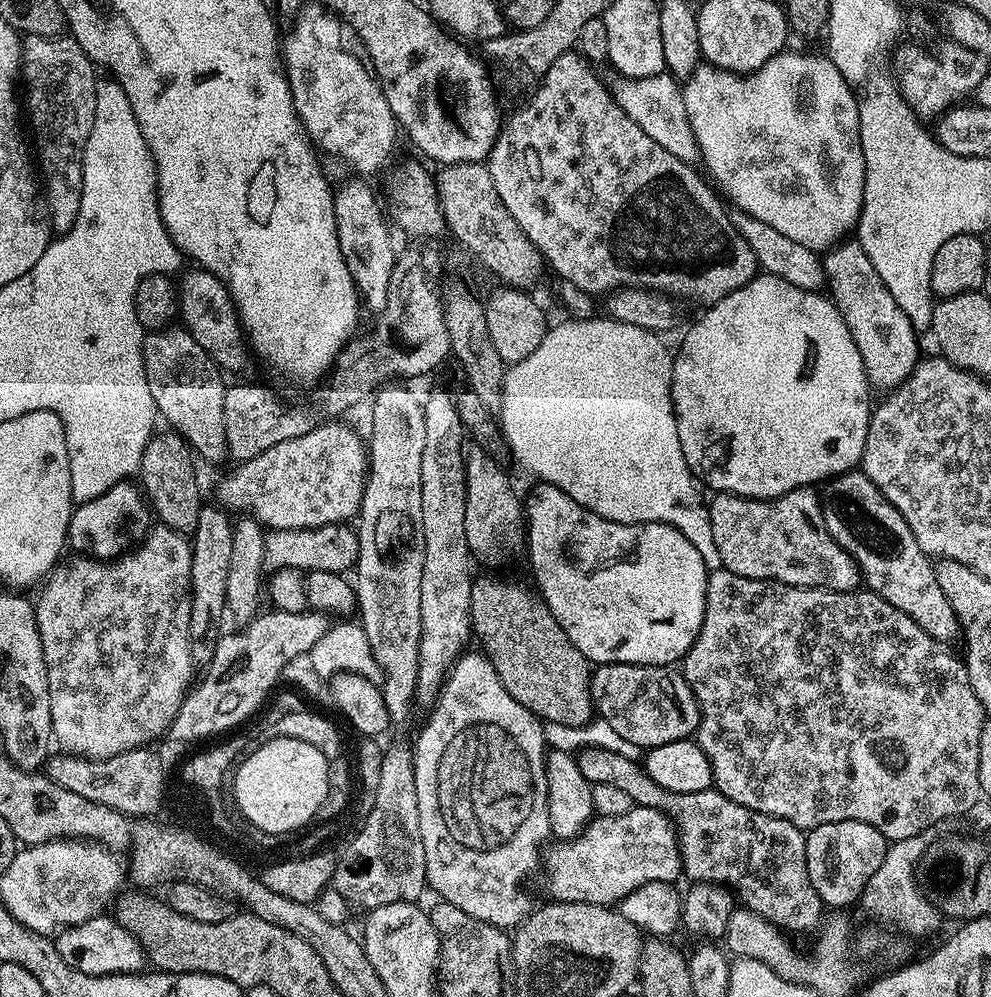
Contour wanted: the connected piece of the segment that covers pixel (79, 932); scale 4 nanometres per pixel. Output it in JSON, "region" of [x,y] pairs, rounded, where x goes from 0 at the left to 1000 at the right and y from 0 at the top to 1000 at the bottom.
{"region":[[[102,917],[74,931],[63,931],[55,936],[54,942],[59,957],[63,957],[63,965],[67,965],[67,969],[76,975],[110,979],[146,974],[147,960],[139,941],[123,930],[116,918]]]}

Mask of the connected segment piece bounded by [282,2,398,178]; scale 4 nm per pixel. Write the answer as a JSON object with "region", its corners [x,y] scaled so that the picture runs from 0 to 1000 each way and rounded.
{"region":[[[311,2],[303,9],[302,15],[298,17],[297,23],[299,23],[299,25],[296,26],[295,33],[292,34],[291,38],[290,36],[288,37],[285,48],[285,59],[291,73],[291,85],[295,91],[299,113],[302,114],[303,121],[307,124],[307,129],[311,132],[311,137],[315,139],[316,145],[318,145],[324,153],[332,152],[335,156],[344,156],[344,158],[347,159],[357,172],[359,172],[356,174],[362,175],[367,179],[374,178],[374,173],[381,172],[382,169],[391,162],[392,155],[395,154],[396,147],[400,144],[400,132],[402,133],[400,115],[396,113],[394,106],[390,102],[387,89],[384,88],[382,80],[380,80],[378,75],[373,71],[372,65],[368,63],[364,57],[363,61],[362,58],[359,57],[349,45],[347,45],[347,32],[343,29],[345,20],[340,13],[331,11],[331,9],[327,7],[326,3],[319,2],[319,4],[313,4],[313,2]]]}

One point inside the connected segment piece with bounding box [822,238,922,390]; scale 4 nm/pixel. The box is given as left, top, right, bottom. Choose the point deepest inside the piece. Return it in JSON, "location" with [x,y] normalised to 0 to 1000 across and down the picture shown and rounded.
{"location":[893,338]}

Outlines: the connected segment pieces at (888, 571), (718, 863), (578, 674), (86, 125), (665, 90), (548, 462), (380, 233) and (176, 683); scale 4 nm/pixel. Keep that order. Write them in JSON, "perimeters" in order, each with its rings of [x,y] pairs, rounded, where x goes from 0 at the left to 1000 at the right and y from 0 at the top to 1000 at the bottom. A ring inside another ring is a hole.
{"perimeters":[[[[871,471],[851,473],[830,486],[829,509],[836,531],[846,544],[862,560],[875,593],[890,599],[898,608],[910,612],[934,632],[948,646],[961,648],[970,641],[969,625],[947,588],[941,563],[926,548],[914,520],[878,483]]],[[[606,750],[588,751],[581,758],[581,763],[583,772],[587,772],[587,780],[591,780],[594,786],[612,785],[628,792],[631,796],[636,796],[639,807],[662,810],[665,814],[671,814],[682,831],[682,841],[686,844],[688,875],[691,880],[695,879],[693,881],[695,884],[734,889],[750,910],[773,921],[773,925],[777,925],[792,936],[811,937],[819,934],[822,936],[828,930],[832,922],[834,908],[827,904],[827,899],[815,880],[813,839],[808,831],[784,818],[774,818],[765,812],[757,812],[733,800],[728,794],[724,794],[721,789],[696,796],[672,792],[664,788],[664,784],[660,784],[660,780],[656,780],[653,772],[643,763],[628,760],[626,756],[613,754]]],[[[481,577],[476,584],[476,633],[498,668],[511,696],[549,724],[587,728],[598,721],[595,663],[571,640],[559,616],[536,589],[505,578]]],[[[72,35],[23,37],[20,74],[22,88],[25,88],[22,96],[28,99],[26,120],[32,123],[32,136],[36,139],[35,155],[42,178],[42,193],[46,198],[46,216],[51,228],[61,235],[72,233],[83,207],[85,147],[95,122],[99,83],[97,72],[98,65],[93,63]]],[[[677,74],[643,80],[626,78],[623,81],[622,88],[620,87],[620,99],[622,105],[634,115],[636,122],[640,122],[640,126],[644,126],[644,130],[648,130],[652,138],[660,138],[660,142],[664,142],[668,150],[676,150],[680,158],[701,165],[706,160],[706,151],[700,138],[700,130],[696,130],[696,118],[692,118],[687,81]]],[[[617,319],[609,321],[570,320],[570,325],[558,324],[553,334],[547,339],[543,351],[535,355],[535,359],[527,359],[527,363],[516,366],[509,374],[509,390],[507,391],[507,407],[503,420],[513,442],[516,456],[533,473],[538,473],[542,482],[558,485],[567,491],[579,504],[583,504],[591,512],[625,526],[678,526],[708,556],[708,564],[715,572],[728,569],[725,548],[720,548],[720,535],[716,533],[716,516],[712,502],[706,498],[703,478],[692,467],[692,455],[688,455],[688,443],[684,443],[684,423],[678,406],[678,363],[679,354],[669,345],[667,338],[648,327],[636,327],[632,323],[624,323]]],[[[355,179],[337,193],[339,203],[339,238],[343,244],[345,255],[353,271],[360,294],[366,308],[379,315],[386,315],[392,303],[394,279],[398,275],[398,267],[402,260],[400,245],[396,242],[397,230],[388,210],[379,202],[372,182],[367,179]]],[[[157,528],[136,550],[112,564],[90,560],[84,556],[77,556],[72,560],[74,562],[67,563],[68,561],[66,561],[47,579],[46,585],[43,587],[44,595],[41,596],[40,602],[35,603],[38,636],[42,640],[42,656],[46,664],[48,687],[50,688],[52,736],[55,745],[60,749],[62,746],[65,749],[62,751],[68,757],[86,758],[88,762],[106,762],[115,756],[123,756],[136,750],[152,747],[154,745],[152,742],[159,741],[164,734],[166,737],[173,731],[178,717],[182,715],[182,705],[186,703],[186,699],[195,685],[195,639],[191,637],[194,612],[194,548],[187,535],[177,534],[174,530]]]]}

